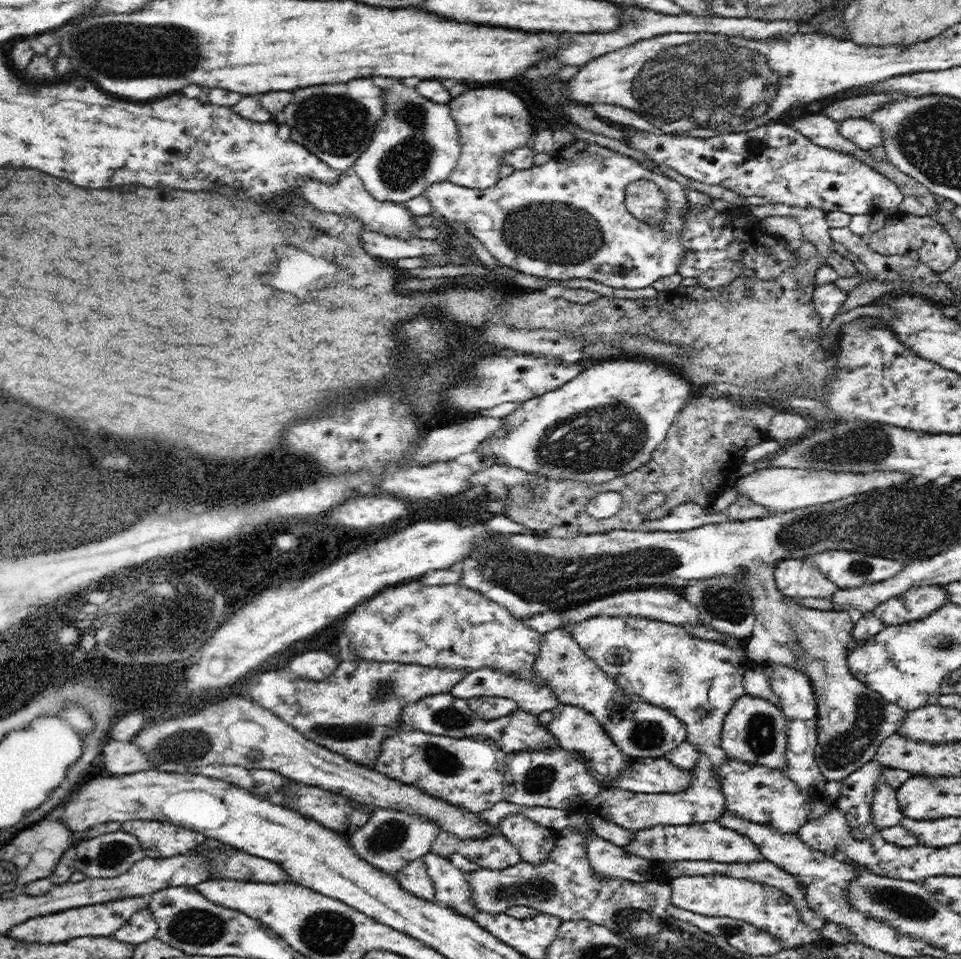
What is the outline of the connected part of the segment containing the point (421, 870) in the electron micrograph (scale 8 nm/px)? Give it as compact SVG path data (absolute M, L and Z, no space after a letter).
M417 858L411 862L397 878L398 884L402 890L412 894L412 897L418 898L422 902L438 902L436 891L432 878L428 875L424 866L424 861Z

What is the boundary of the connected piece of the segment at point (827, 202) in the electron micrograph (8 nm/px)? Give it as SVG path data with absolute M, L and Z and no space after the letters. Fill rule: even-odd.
M772 122L744 131L724 132L710 138L679 136L678 134L654 135L654 133L624 128L629 134L629 146L645 152L658 166L669 166L680 174L707 184L719 184L747 196L765 196L772 203L792 206L822 207L827 212L842 211L852 216L874 215L881 210L896 210L905 197L905 190L891 178L876 172L871 166L856 160L852 155L816 146L806 136L792 127Z

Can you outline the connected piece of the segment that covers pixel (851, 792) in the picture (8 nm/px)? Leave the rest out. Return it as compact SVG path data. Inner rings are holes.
M874 756L842 781L841 793L835 803L846 814L856 838L866 838L875 832L872 825L868 825L868 812L885 772L885 766Z

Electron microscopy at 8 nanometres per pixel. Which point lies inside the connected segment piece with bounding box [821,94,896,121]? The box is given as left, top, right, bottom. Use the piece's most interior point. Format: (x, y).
(856, 107)

